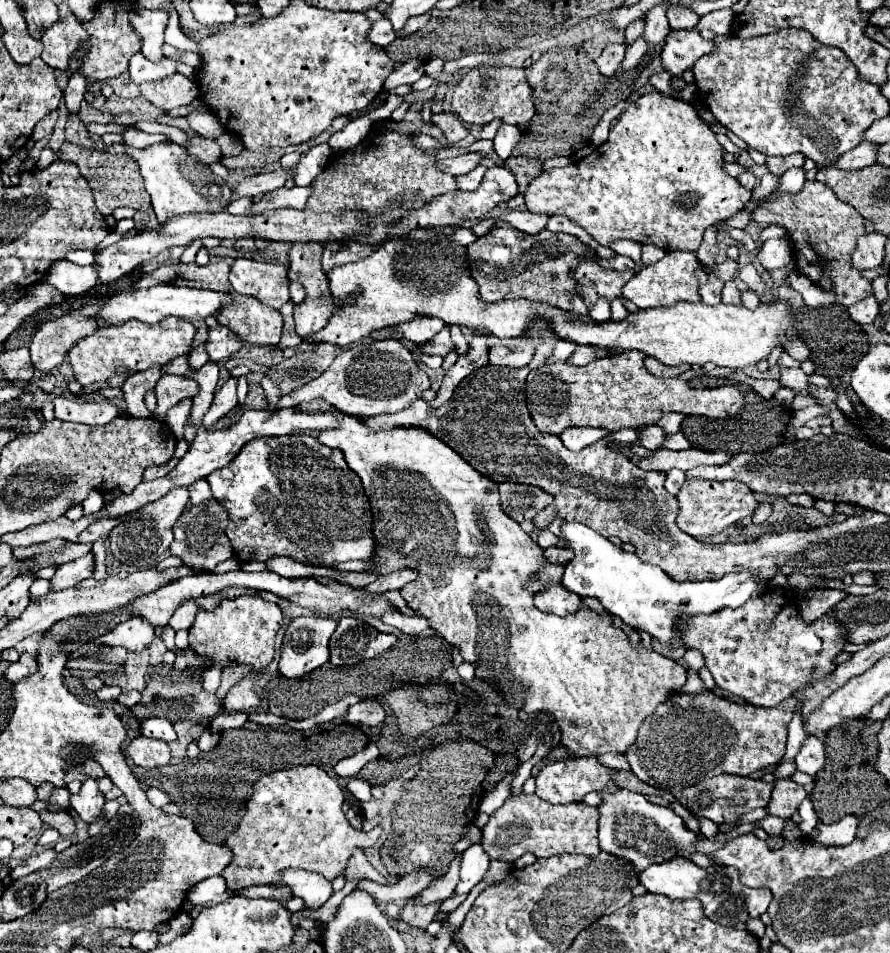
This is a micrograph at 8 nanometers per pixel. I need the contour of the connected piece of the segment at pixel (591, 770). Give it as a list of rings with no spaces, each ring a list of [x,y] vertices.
[[[584,756],[584,758],[566,758],[556,760],[552,764],[542,766],[542,770],[536,776],[536,796],[550,802],[550,804],[568,804],[568,802],[582,802],[582,798],[592,790],[606,790],[606,792],[618,792],[620,788],[614,782],[614,770],[600,764],[596,756]]]

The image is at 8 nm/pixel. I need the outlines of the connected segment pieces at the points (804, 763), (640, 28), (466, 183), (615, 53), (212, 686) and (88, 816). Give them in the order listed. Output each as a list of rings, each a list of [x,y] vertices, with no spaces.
[[[808,736],[798,752],[798,756],[794,758],[796,762],[796,770],[816,776],[816,772],[820,768],[824,768],[824,760],[826,760],[826,752],[824,752],[824,744],[822,740],[818,740],[816,736]]]
[[[634,20],[628,28],[626,28],[626,46],[630,46],[636,38],[640,38],[644,32],[644,22],[642,20]]]
[[[478,166],[476,170],[472,170],[472,172],[466,174],[466,176],[458,176],[458,188],[460,188],[460,190],[468,190],[468,192],[476,190],[476,188],[480,186],[480,182],[482,182],[484,172],[486,172],[486,166]]]
[[[608,44],[604,48],[604,52],[596,58],[596,66],[600,70],[600,74],[610,76],[624,60],[624,44]]]
[[[212,666],[203,671],[203,689],[206,692],[216,692],[221,683],[222,669],[220,666]]]
[[[88,778],[82,784],[80,792],[70,798],[70,804],[76,810],[76,814],[80,816],[80,820],[84,820],[86,824],[100,820],[104,814],[104,810],[102,810],[104,808],[104,796],[98,790],[98,782],[94,778]]]

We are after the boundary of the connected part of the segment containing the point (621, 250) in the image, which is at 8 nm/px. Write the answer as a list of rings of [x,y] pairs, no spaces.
[[[616,240],[614,244],[610,244],[610,250],[614,250],[616,254],[626,254],[630,258],[640,260],[636,262],[635,273],[641,270],[641,244],[634,242],[634,240]]]

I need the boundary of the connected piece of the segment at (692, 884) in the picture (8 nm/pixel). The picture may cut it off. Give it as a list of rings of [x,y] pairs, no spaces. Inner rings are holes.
[[[668,860],[664,864],[648,866],[638,874],[638,884],[642,884],[652,894],[662,894],[670,900],[698,900],[704,906],[704,916],[722,926],[734,926],[738,922],[748,922],[762,916],[770,902],[772,892],[766,888],[748,888],[740,882],[740,872],[732,866],[714,864],[710,868],[698,868],[692,860]]]

